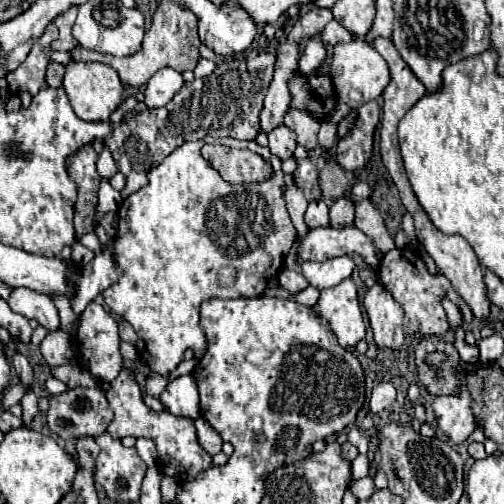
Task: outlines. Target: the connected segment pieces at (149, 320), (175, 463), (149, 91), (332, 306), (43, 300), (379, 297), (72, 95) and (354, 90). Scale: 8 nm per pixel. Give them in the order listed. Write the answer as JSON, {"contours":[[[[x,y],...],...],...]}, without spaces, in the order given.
{"contours":[[[[205,139],[177,147],[161,161],[161,165],[149,171],[149,185],[129,195],[117,213],[119,227],[113,251],[117,253],[123,277],[117,285],[105,289],[103,297],[113,313],[131,323],[139,337],[137,353],[145,359],[151,371],[159,375],[169,375],[177,369],[187,349],[193,349],[197,359],[205,355],[207,339],[199,325],[199,307],[203,301],[211,297],[259,297],[269,279],[283,267],[283,261],[297,239],[297,231],[283,203],[283,185],[293,183],[293,177],[283,175],[281,161],[275,159],[273,175],[265,183],[229,185],[201,157],[199,149],[203,145]]],[[[121,369],[117,379],[111,381],[111,389],[105,391],[105,395],[107,395],[111,409],[115,411],[115,417],[113,417],[111,425],[107,427],[107,433],[113,439],[123,439],[127,435],[153,439],[157,445],[157,451],[159,451],[159,471],[163,475],[173,477],[177,483],[187,483],[187,481],[197,479],[199,473],[213,467],[211,455],[197,441],[197,429],[195,429],[193,419],[175,417],[165,411],[157,413],[157,411],[149,409],[141,399],[139,385],[135,383],[133,375],[127,369]]],[[[165,67],[161,71],[157,71],[149,83],[147,83],[147,89],[145,89],[145,103],[149,109],[153,107],[163,107],[167,105],[173,95],[181,89],[183,85],[183,77],[179,71],[171,69],[171,67]]],[[[345,279],[331,289],[323,289],[317,307],[329,321],[341,347],[353,349],[361,339],[365,339],[365,323],[353,279]]],[[[15,289],[7,303],[15,313],[21,313],[27,319],[35,319],[49,333],[59,329],[59,313],[51,297],[31,289]]],[[[375,283],[367,289],[363,297],[363,305],[375,335],[375,343],[379,349],[397,349],[405,341],[403,333],[403,309],[397,301],[385,291],[381,283]]],[[[71,61],[65,71],[63,89],[71,101],[75,115],[83,121],[105,121],[109,123],[109,115],[123,103],[123,83],[115,69],[105,63],[75,63]]],[[[355,39],[349,43],[341,43],[333,49],[333,63],[331,63],[331,77],[335,91],[343,103],[357,109],[371,99],[377,99],[383,89],[389,85],[389,67],[385,59],[373,49],[371,43],[363,39]]]]}

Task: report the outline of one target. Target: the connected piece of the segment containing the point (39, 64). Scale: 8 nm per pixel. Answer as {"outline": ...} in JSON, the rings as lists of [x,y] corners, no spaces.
{"outline":[[[49,23],[45,33],[41,35],[41,39],[33,45],[31,53],[27,55],[27,59],[13,73],[7,75],[9,91],[13,95],[19,95],[21,91],[29,91],[31,95],[37,95],[41,89],[47,87],[45,69],[49,65],[49,55],[51,55],[51,47],[49,45],[57,37],[59,37],[59,31],[57,31],[55,23]]]}

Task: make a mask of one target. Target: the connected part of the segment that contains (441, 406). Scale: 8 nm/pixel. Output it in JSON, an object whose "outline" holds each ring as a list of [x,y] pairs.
{"outline":[[[469,395],[435,397],[431,401],[431,411],[435,415],[437,427],[457,445],[463,443],[475,429],[475,421],[469,405],[471,405]]]}

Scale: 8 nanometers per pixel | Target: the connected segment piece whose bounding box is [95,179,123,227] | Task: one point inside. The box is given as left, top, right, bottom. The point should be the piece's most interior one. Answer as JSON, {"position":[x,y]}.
{"position":[109,199]}

